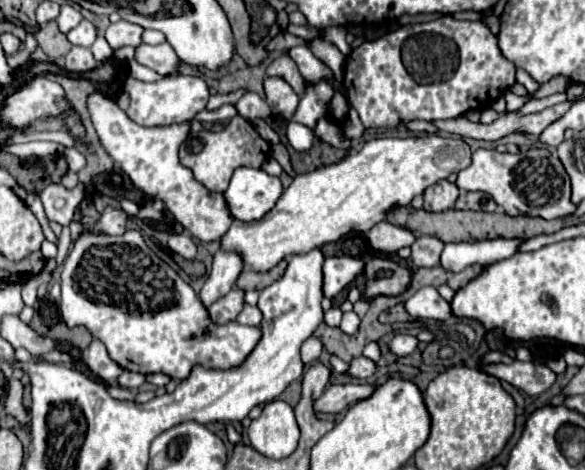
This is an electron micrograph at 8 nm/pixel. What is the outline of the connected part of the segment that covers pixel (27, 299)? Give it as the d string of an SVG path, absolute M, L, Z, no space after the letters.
M42 271L40 274L30 278L24 283L22 289L22 298L25 306L34 306L37 303L37 288L42 283L50 283L53 275L54 272L46 274L45 271Z

